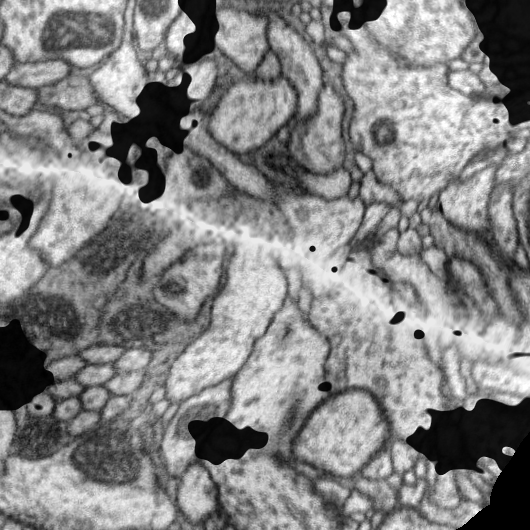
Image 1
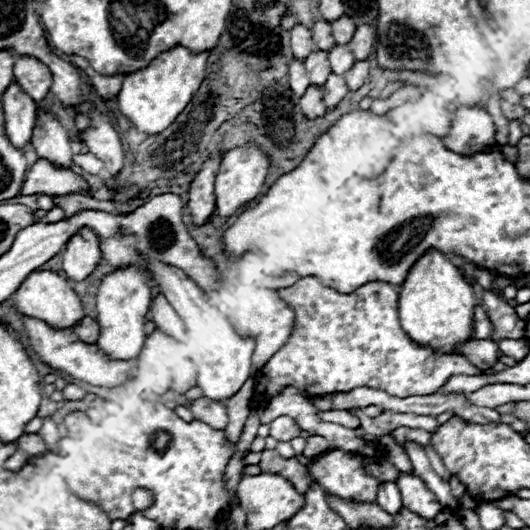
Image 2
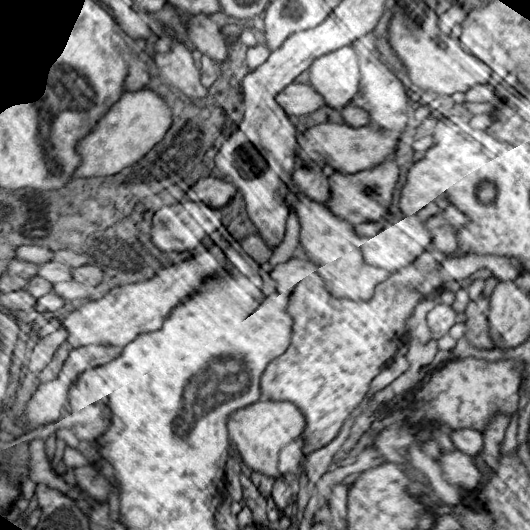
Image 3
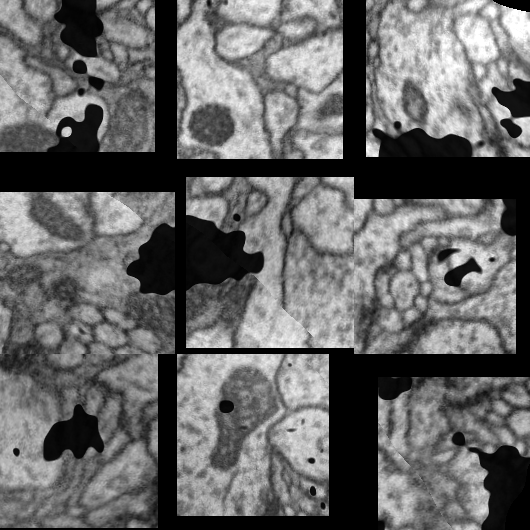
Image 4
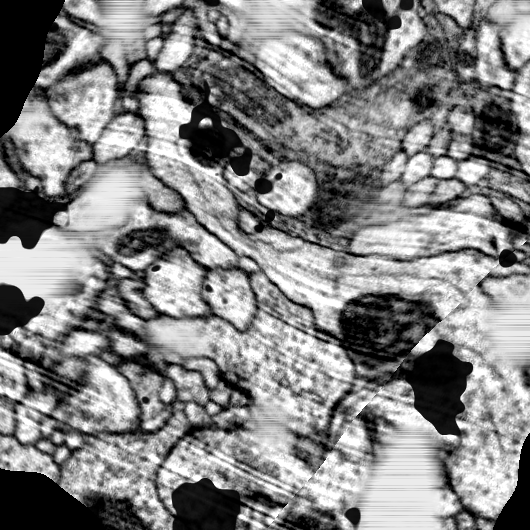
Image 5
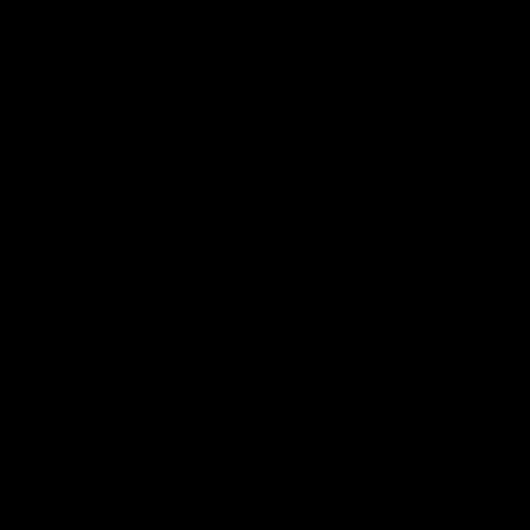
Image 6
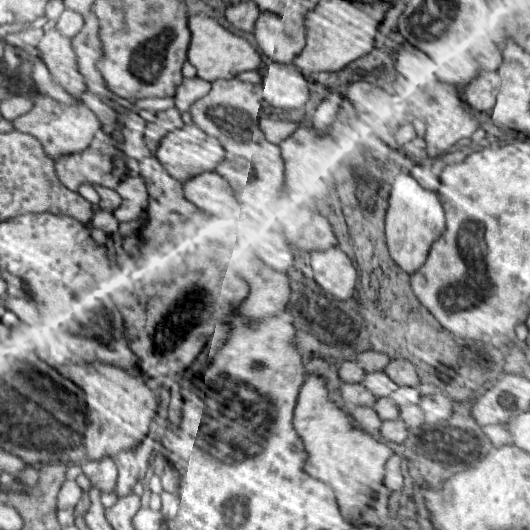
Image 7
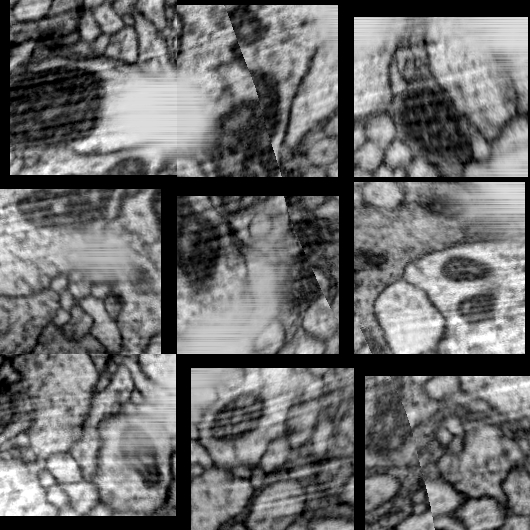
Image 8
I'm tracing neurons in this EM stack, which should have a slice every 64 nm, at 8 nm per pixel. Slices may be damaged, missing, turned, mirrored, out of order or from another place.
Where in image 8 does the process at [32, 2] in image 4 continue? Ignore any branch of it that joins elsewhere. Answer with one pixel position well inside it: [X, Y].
[523, 499]

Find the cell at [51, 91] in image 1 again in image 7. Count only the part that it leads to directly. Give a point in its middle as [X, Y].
[370, 99]

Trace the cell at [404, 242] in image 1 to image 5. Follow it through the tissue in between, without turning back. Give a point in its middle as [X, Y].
[190, 386]

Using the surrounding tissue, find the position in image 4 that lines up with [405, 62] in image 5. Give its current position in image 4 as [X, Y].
[52, 258]

